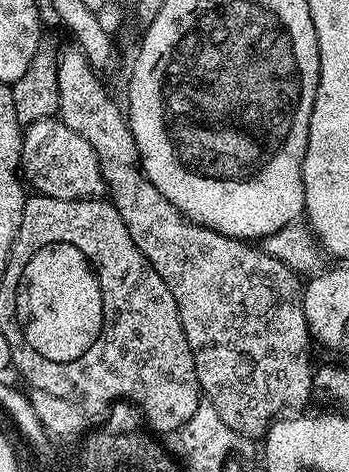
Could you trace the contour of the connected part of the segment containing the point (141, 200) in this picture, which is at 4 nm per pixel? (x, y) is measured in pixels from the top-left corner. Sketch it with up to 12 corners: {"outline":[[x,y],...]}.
{"outline":[[85,53],[57,118],[168,285],[198,386],[261,440],[314,391],[303,280],[142,174]]}

